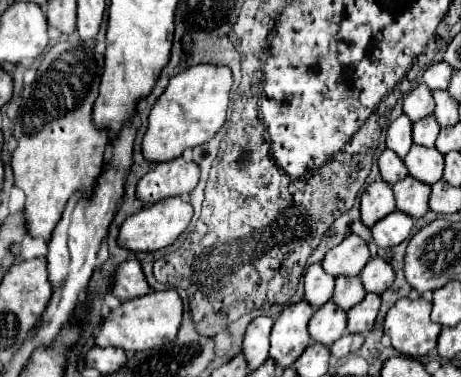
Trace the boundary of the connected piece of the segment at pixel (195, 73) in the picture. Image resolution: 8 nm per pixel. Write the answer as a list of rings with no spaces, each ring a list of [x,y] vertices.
[[[195,65],[187,67],[179,75],[171,77],[167,89],[163,95],[157,99],[155,107],[151,109],[149,115],[149,127],[143,137],[143,157],[151,163],[163,163],[163,161],[173,161],[181,157],[181,153],[189,147],[197,147],[207,143],[225,123],[227,119],[227,107],[229,107],[229,91],[231,91],[231,69],[221,67],[221,65]]]

